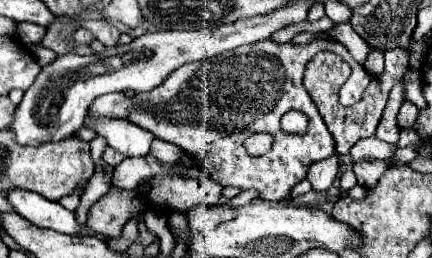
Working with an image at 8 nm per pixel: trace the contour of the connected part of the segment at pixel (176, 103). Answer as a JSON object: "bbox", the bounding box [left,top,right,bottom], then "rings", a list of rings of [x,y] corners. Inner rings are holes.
{"bbox":[88,39,372,201],"rings":[[[264,39],[252,45],[242,45],[234,51],[224,51],[214,59],[182,65],[152,91],[136,95],[100,95],[94,99],[88,113],[94,117],[128,119],[150,131],[154,137],[178,145],[224,187],[232,185],[238,189],[256,189],[262,201],[282,201],[288,199],[292,187],[306,177],[312,163],[336,155],[332,135],[328,135],[328,129],[302,83],[304,67],[318,51],[338,53],[350,63],[352,75],[340,87],[340,103],[358,103],[372,81],[372,75],[364,69],[364,65],[354,61],[344,45],[332,39],[314,39],[308,45],[274,43]],[[290,109],[308,115],[308,129],[304,135],[282,131],[280,117]],[[252,131],[268,131],[274,137],[270,153],[260,157],[250,157],[246,153],[242,143]]]}

